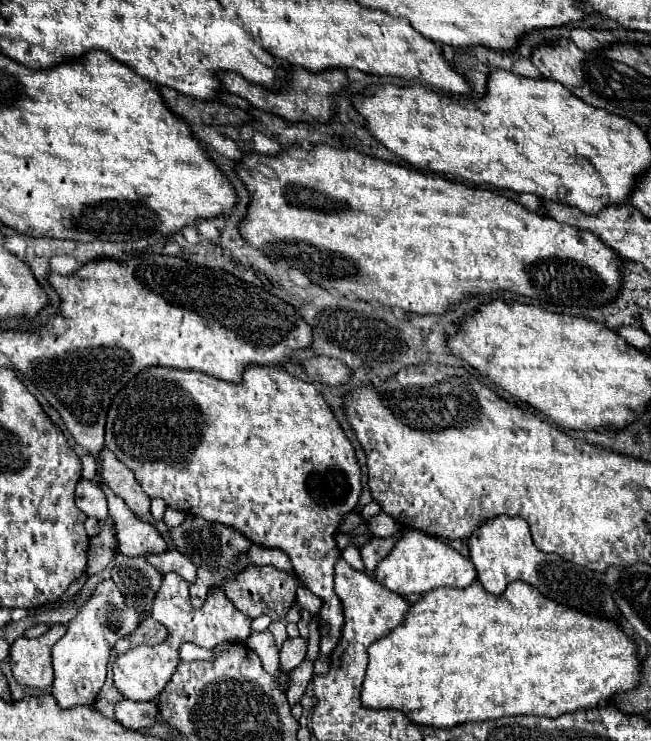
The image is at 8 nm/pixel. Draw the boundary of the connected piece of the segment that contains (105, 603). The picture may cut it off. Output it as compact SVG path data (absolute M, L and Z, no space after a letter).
M111 579L101 581L95 587L93 595L87 599L87 603L79 609L75 619L69 621L67 633L53 645L55 701L65 709L75 705L91 705L105 683L111 649L121 637L135 633L141 623L143 623L141 611L125 605L125 597L117 589L117 585Z

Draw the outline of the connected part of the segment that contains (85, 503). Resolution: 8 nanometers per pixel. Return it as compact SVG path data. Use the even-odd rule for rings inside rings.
M81 479L75 489L75 503L81 511L85 511L87 517L95 517L99 521L105 521L109 517L105 493L97 483Z

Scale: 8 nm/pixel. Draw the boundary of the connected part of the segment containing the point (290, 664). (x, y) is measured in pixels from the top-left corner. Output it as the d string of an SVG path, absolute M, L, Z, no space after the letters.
M305 637L287 639L281 647L281 669L287 669L287 671L295 669L305 659L305 649L307 649Z

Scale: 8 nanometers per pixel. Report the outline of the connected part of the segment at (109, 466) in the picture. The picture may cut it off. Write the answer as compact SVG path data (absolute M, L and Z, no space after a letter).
M109 449L101 451L101 483L109 489L113 489L113 493L117 493L117 497L121 497L123 501L127 501L129 509L133 509L133 513L137 513L137 517L145 517L149 513L149 497L143 493L143 489L139 487L139 483L135 481L133 473L121 463L117 461L117 457L113 457L113 453L109 453Z

